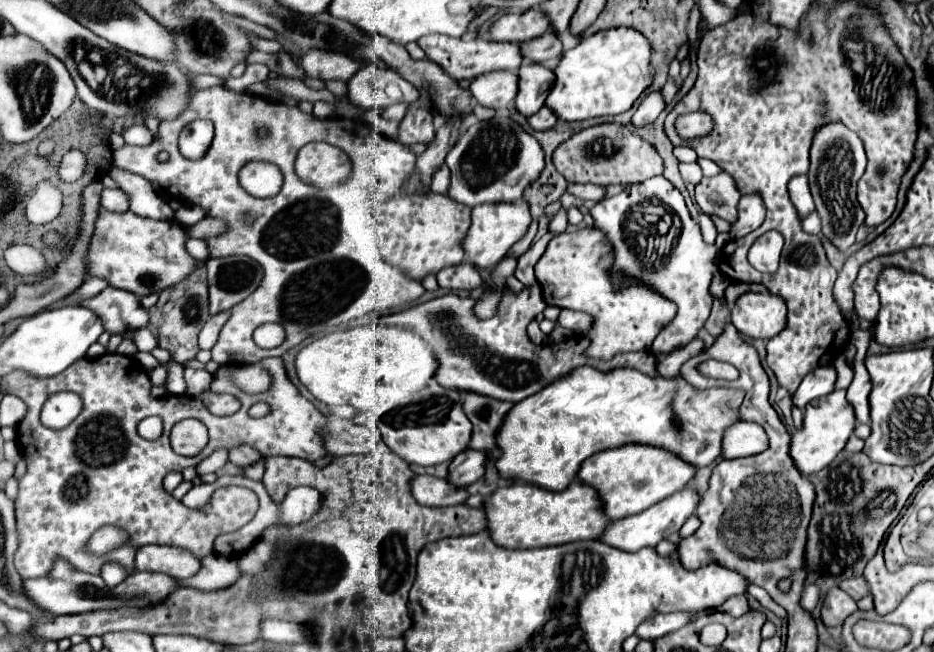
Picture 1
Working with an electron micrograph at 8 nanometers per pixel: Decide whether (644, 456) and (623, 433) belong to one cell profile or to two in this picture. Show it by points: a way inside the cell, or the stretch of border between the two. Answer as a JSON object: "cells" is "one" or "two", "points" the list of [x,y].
{"cells":"two","points":[[602,451],[606,451],[615,447],[628,446],[629,443],[636,443],[642,444],[642,446],[662,447],[662,450],[671,451],[672,453]]}

